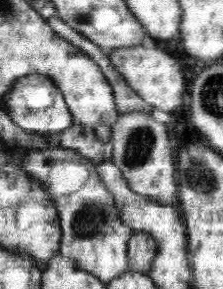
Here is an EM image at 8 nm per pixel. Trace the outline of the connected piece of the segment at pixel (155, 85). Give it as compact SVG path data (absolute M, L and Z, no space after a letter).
M140 44L133 47L118 49L109 54L114 70L119 72L126 80L126 84L143 98L146 104L158 108L159 112L172 112L180 106L182 96L186 92L186 78L182 74L180 64L176 62L174 56L164 52L162 48L144 48L146 44Z

